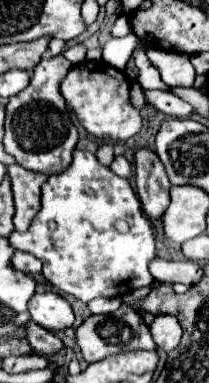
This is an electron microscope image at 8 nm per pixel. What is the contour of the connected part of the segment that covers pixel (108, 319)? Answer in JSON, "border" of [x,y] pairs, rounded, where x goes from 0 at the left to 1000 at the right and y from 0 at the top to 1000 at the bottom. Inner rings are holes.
{"border":[[[584,794],[545,825],[431,825],[364,862],[364,898],[411,945],[469,945],[526,924],[612,919],[612,914],[746,914],[718,856],[699,851],[670,815]]]}

